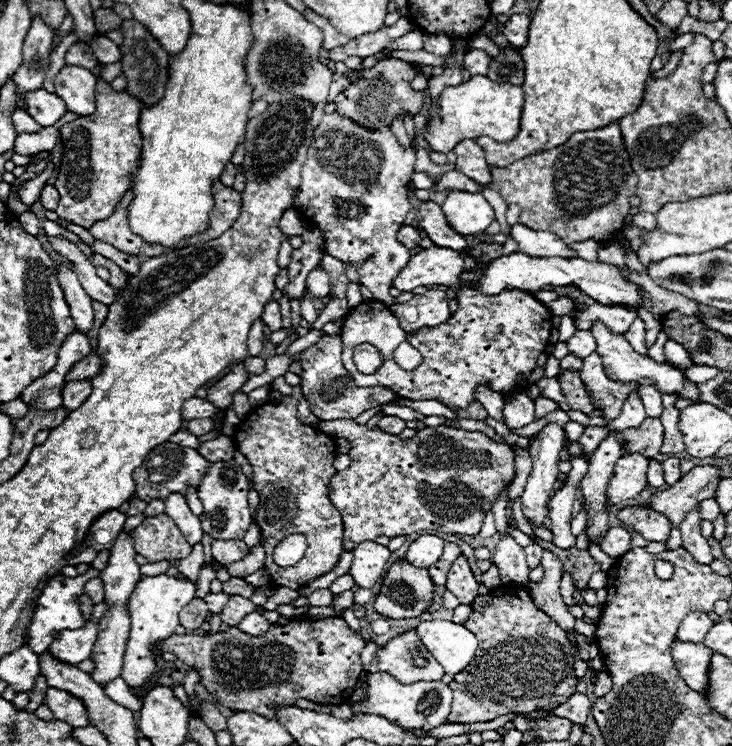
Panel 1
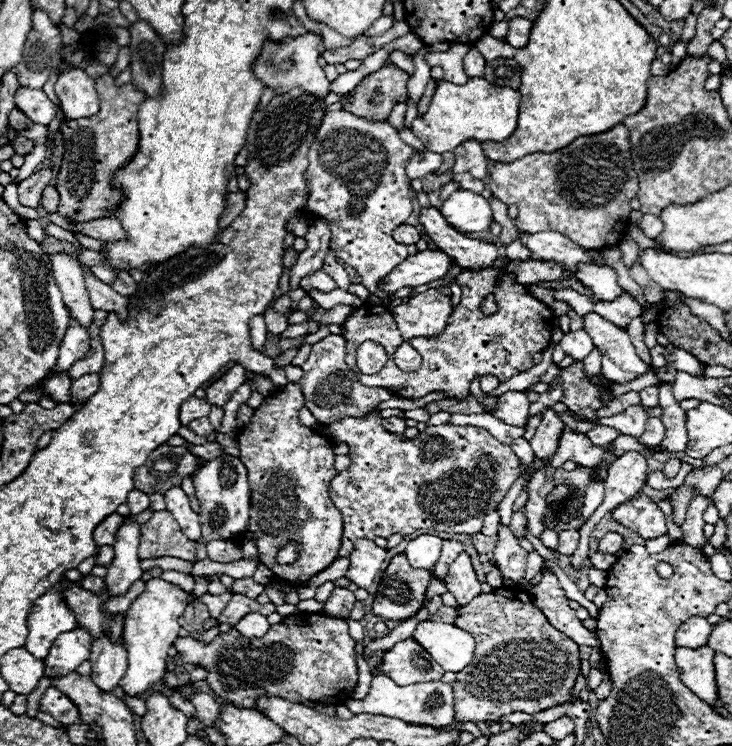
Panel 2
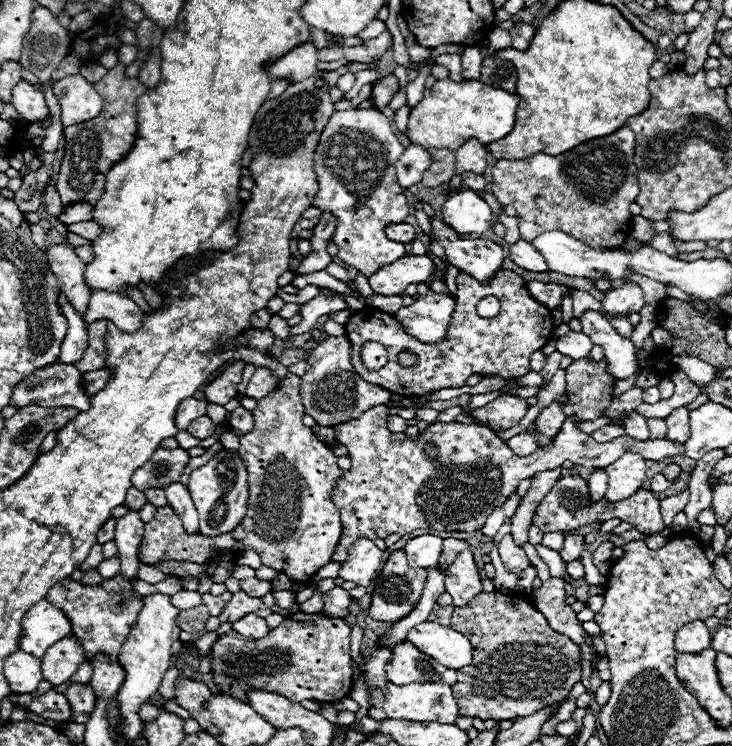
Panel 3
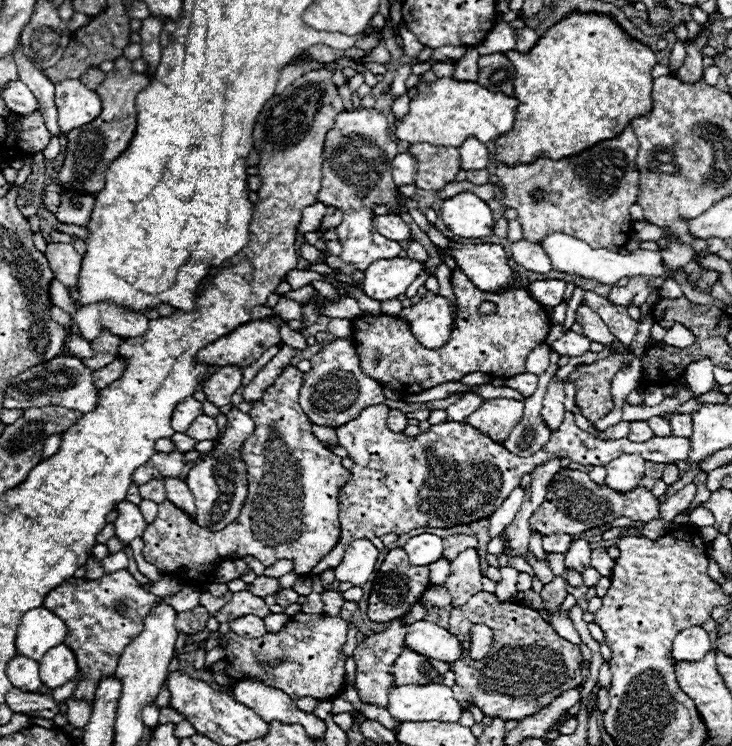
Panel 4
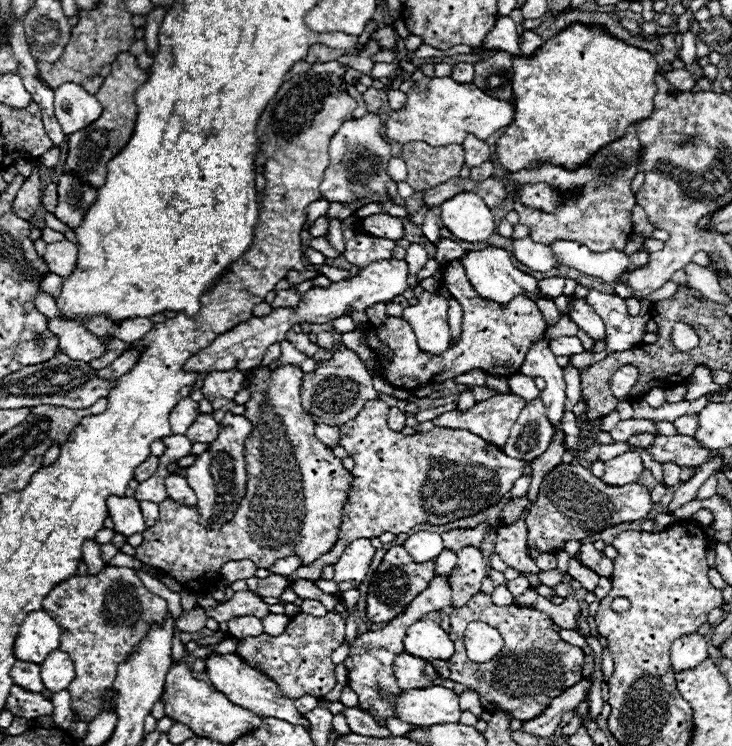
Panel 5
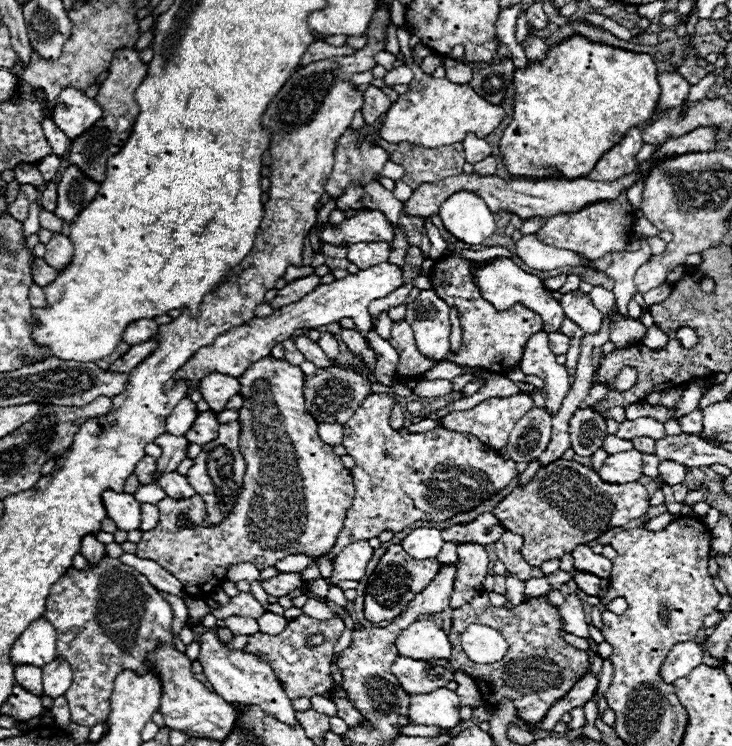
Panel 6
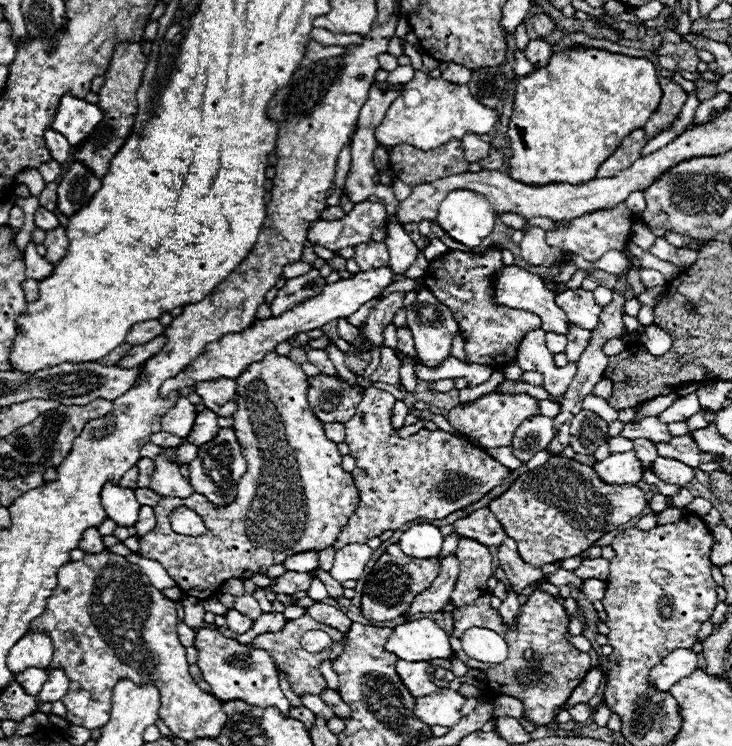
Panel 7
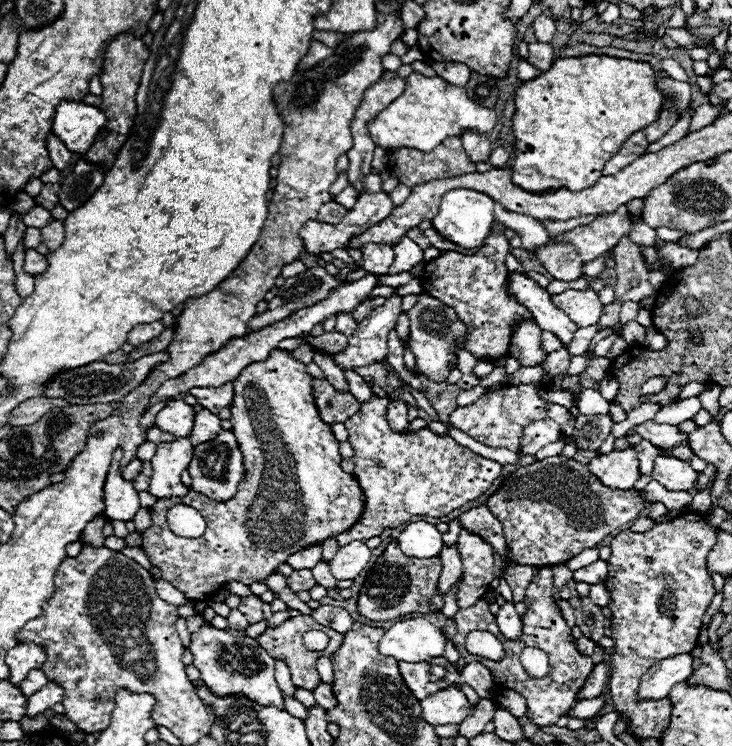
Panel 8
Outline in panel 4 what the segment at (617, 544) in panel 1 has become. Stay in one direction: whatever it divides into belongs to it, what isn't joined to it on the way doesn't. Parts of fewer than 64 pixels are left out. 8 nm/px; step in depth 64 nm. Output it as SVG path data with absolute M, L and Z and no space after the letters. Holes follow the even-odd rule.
M596 548L592 550L592 566L602 574L602 576L610 576L612 568L614 568L614 560L608 556L606 548Z

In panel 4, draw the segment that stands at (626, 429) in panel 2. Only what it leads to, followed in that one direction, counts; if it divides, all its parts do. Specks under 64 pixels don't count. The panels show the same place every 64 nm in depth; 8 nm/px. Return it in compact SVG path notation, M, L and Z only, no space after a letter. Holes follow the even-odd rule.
M634 420L634 422L630 422L628 438L634 442L646 442L652 438L652 430L648 428L648 424L644 420Z

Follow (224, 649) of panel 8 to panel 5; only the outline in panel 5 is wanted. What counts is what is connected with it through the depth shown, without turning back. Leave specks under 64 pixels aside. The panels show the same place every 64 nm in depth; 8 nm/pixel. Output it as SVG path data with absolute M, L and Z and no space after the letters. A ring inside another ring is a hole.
M236 654L208 656L204 660L206 660L206 672L208 672L210 682L214 684L214 688L218 692L222 692L224 696L228 696L228 700L232 700L234 704L240 704L242 708L248 708L248 710L256 712L262 718L288 720L290 724L304 724L304 728L310 730L310 722L304 718L304 714L300 714L294 708L294 700L284 696L284 692L272 680L268 680L256 668L250 668L248 664L244 664Z

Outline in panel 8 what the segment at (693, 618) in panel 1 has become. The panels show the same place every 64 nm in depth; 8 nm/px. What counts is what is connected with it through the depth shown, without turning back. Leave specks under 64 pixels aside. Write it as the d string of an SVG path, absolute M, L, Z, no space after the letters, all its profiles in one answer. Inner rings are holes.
M676 654L654 664L640 682L640 698L660 698L668 696L676 682L686 680L694 672L692 654Z

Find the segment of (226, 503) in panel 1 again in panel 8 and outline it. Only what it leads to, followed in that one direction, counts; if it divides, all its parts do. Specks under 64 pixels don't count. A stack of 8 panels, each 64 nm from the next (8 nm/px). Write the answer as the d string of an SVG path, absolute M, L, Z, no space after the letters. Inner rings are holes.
M222 430L214 440L198 444L196 452L194 452L194 460L188 466L188 472L192 478L192 490L196 490L198 494L204 494L216 502L230 500L236 494L238 482L244 476L244 458L242 458L240 446L236 442L236 436L230 430Z

